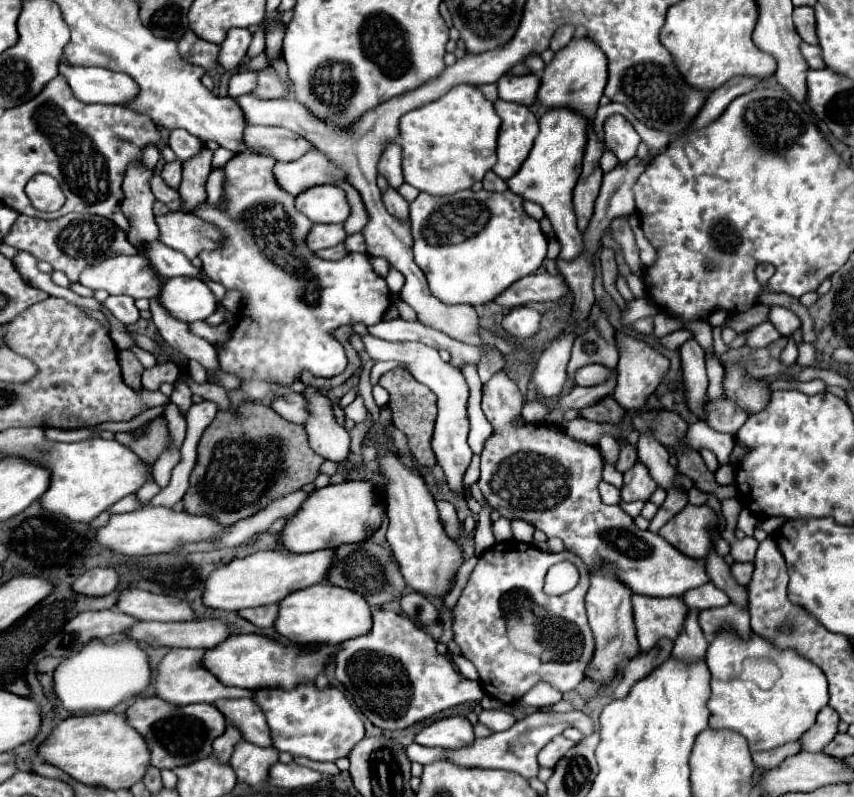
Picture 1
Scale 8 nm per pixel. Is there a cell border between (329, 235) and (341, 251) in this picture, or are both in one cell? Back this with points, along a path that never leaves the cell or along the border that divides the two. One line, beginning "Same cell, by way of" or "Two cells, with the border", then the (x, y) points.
Two cells, with the border (317, 253), (317, 250), (332, 248), (337, 244), (344, 243)

